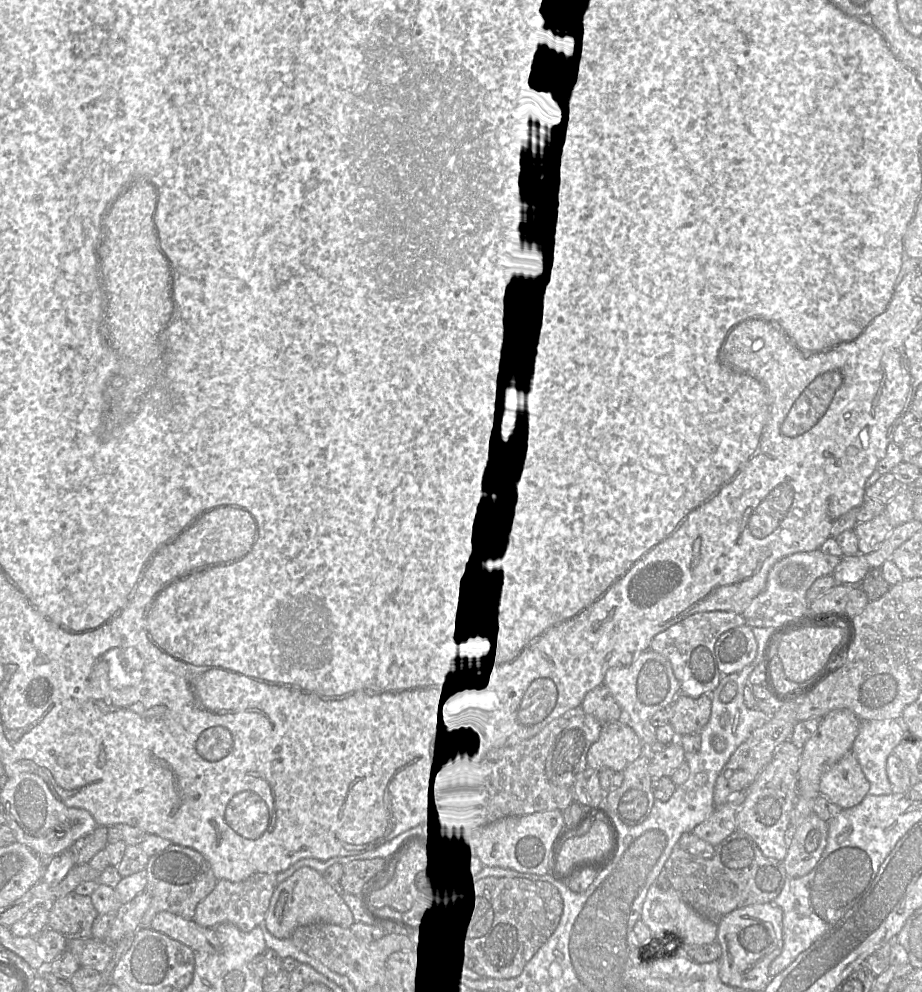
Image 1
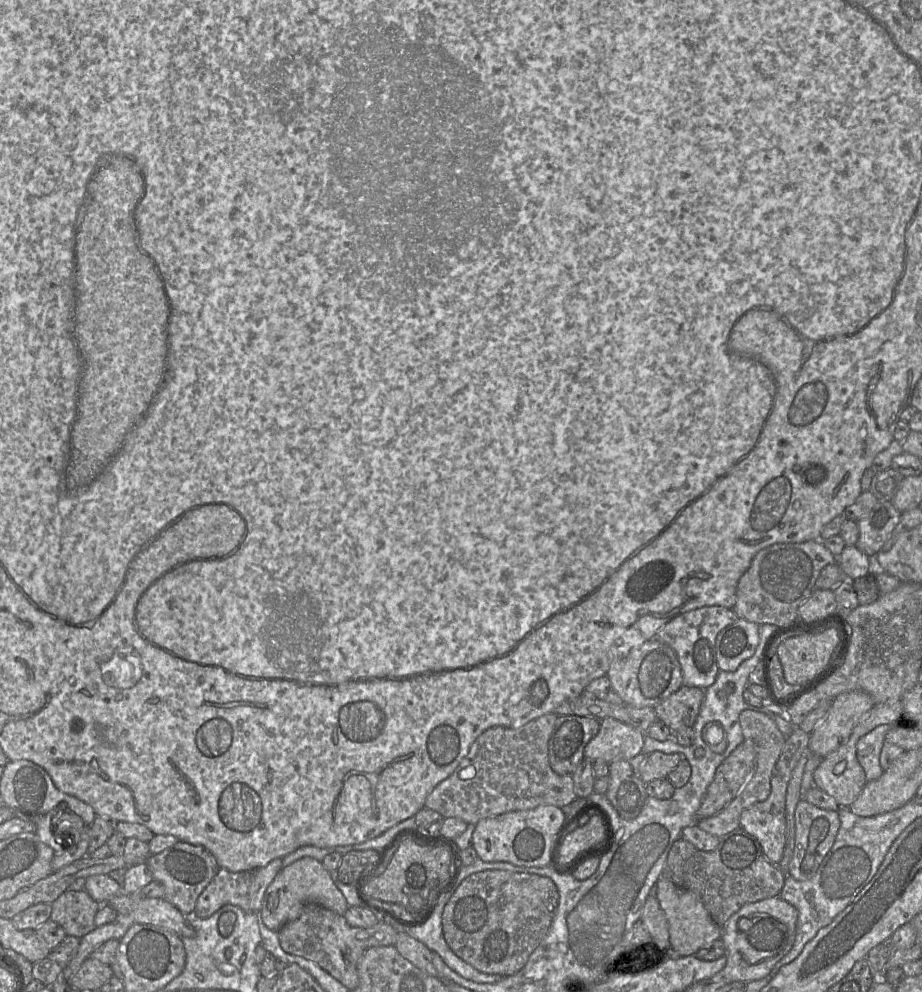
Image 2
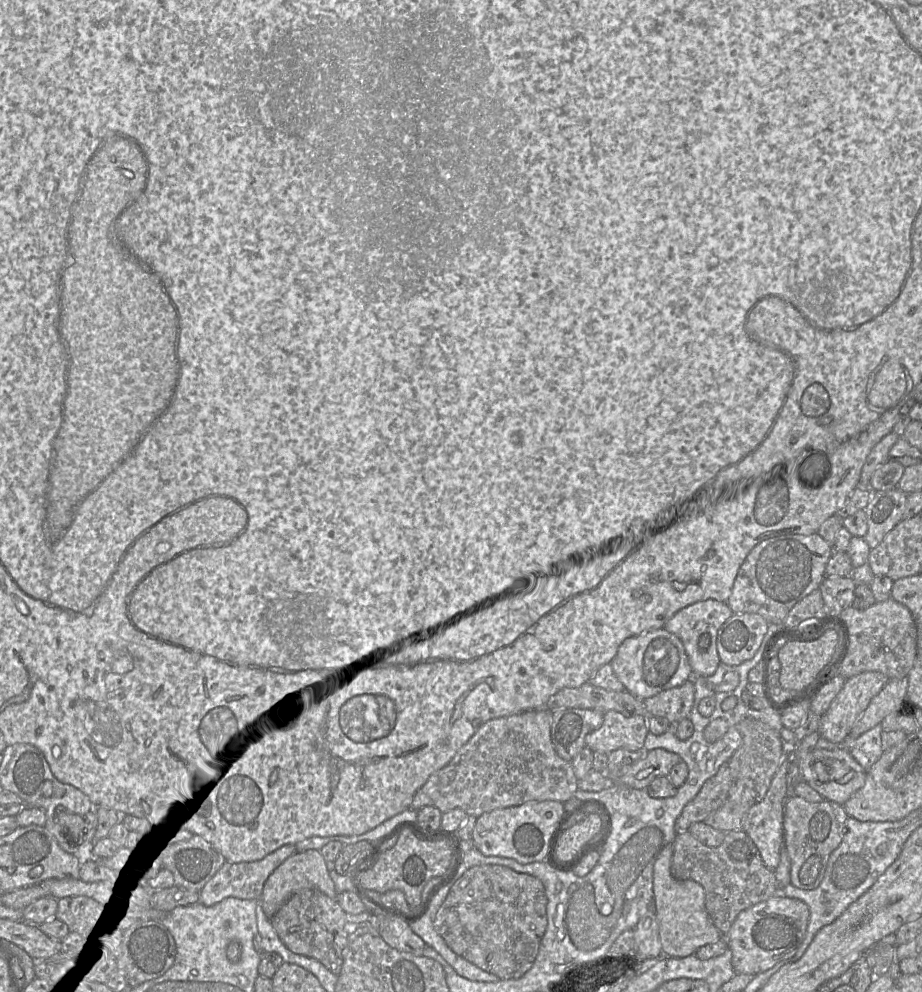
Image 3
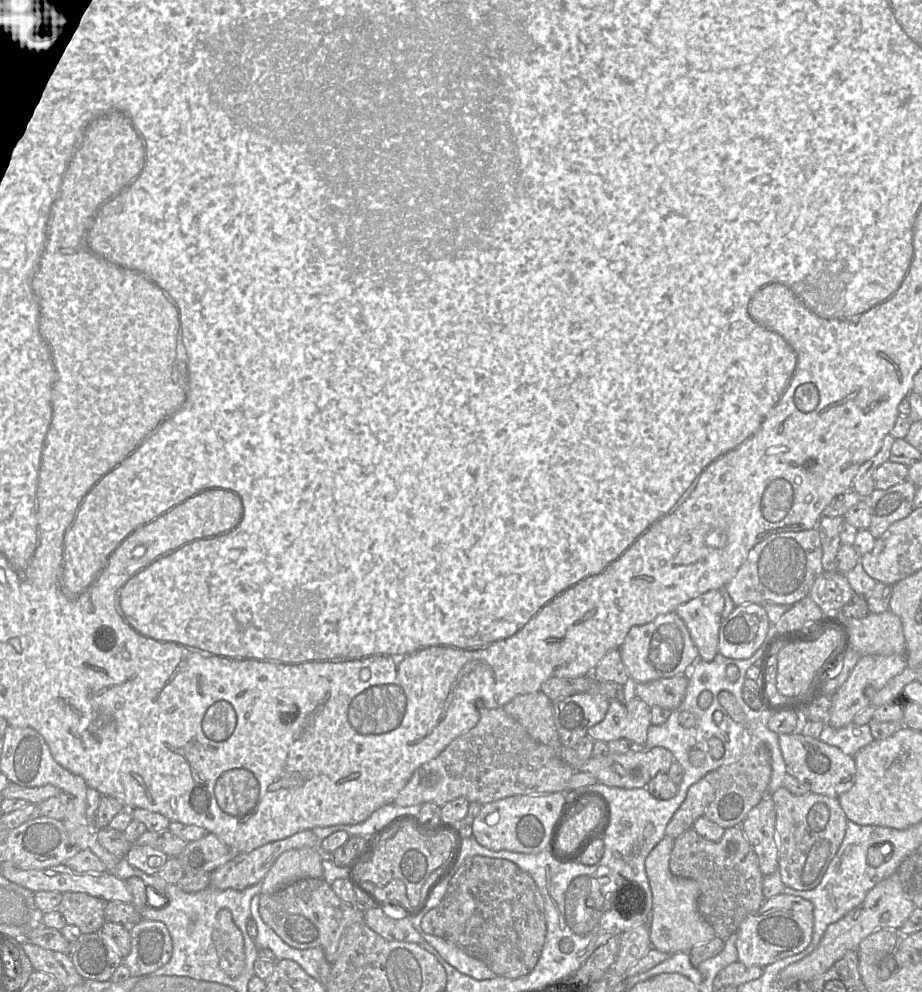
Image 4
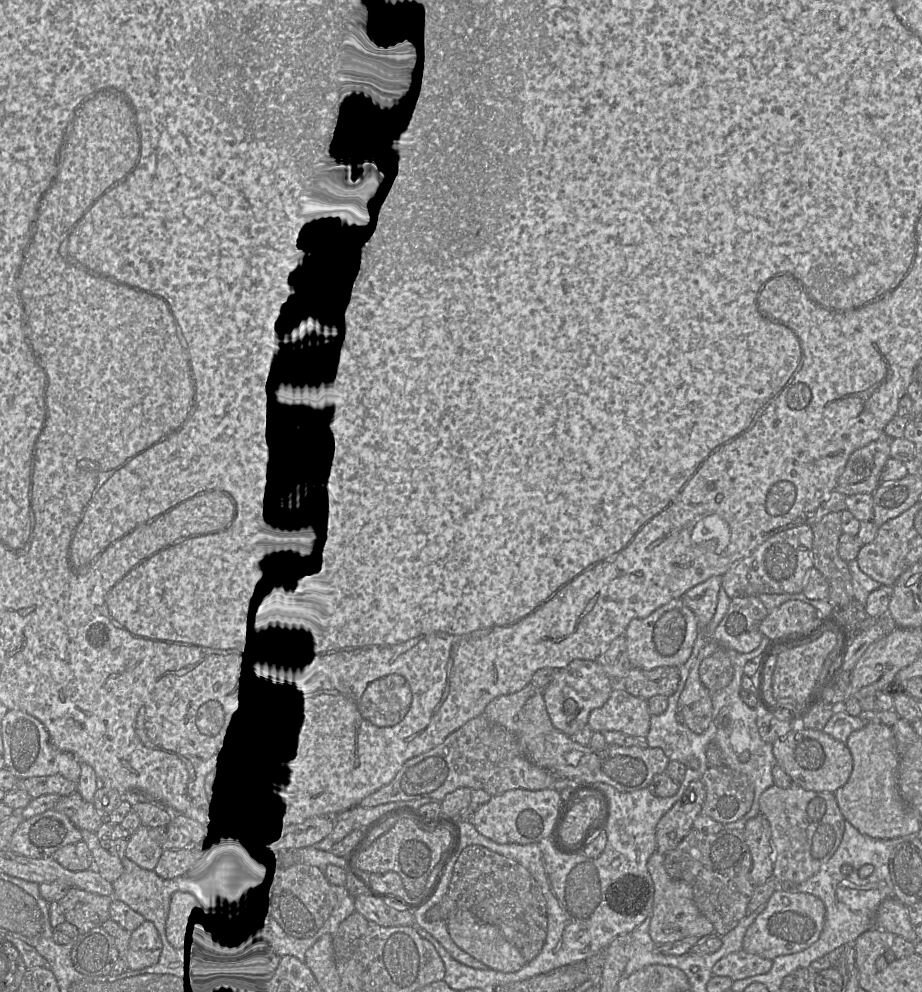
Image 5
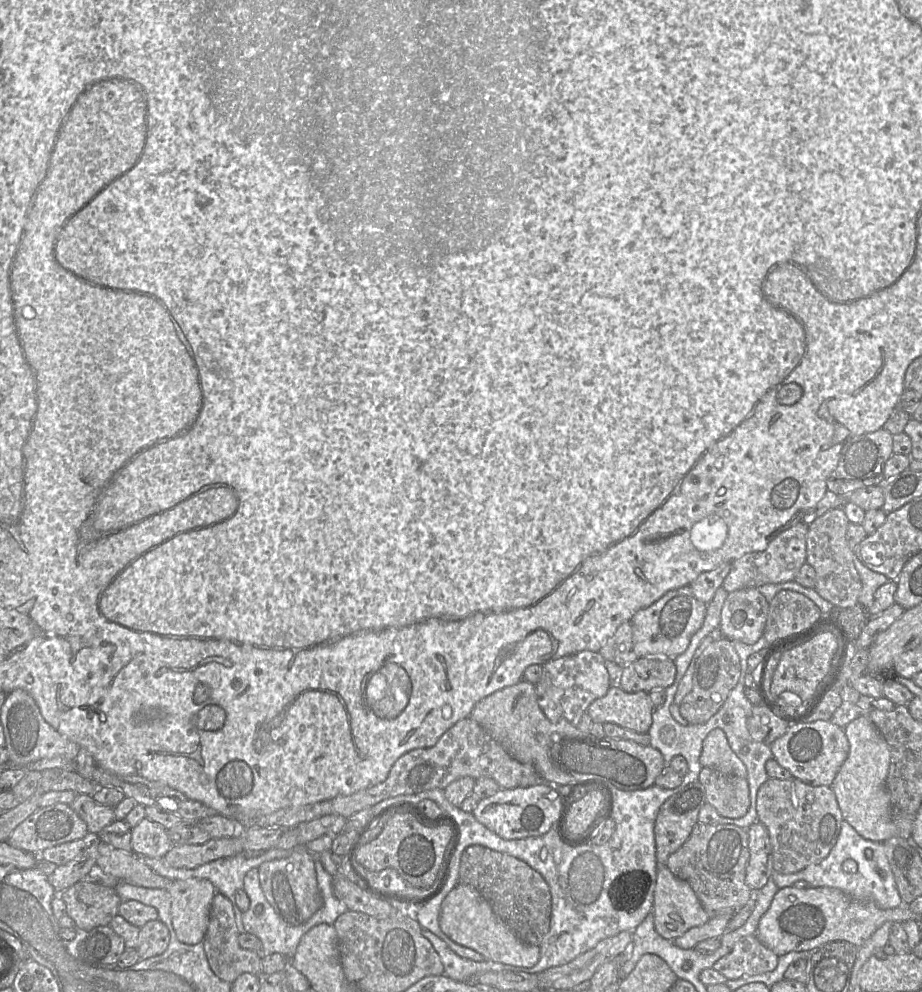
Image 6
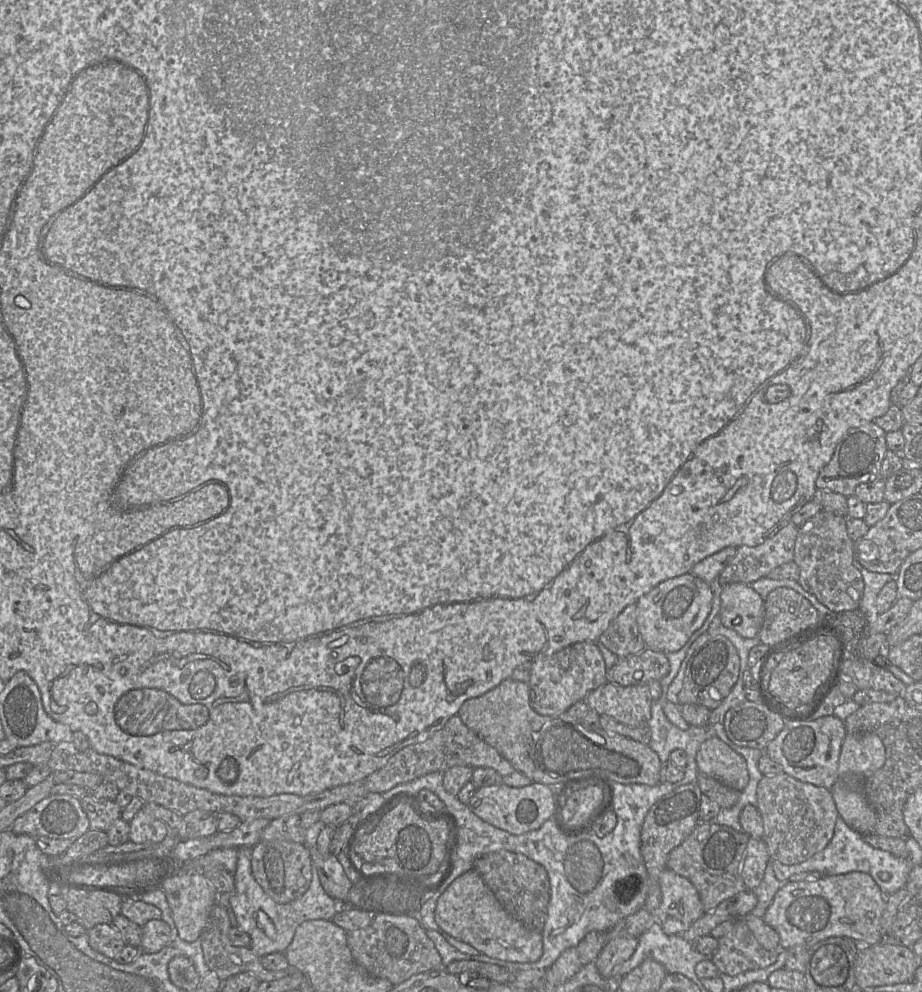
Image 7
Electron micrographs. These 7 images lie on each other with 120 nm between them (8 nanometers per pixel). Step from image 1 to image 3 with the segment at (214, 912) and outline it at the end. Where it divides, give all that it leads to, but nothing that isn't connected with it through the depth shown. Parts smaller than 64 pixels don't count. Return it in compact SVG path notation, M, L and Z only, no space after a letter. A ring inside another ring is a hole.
M288 844L281 846L261 860L239 863L226 861L199 892L199 903L205 906L212 906L228 897L259 901L268 877L282 862L294 853L296 853L296 847Z

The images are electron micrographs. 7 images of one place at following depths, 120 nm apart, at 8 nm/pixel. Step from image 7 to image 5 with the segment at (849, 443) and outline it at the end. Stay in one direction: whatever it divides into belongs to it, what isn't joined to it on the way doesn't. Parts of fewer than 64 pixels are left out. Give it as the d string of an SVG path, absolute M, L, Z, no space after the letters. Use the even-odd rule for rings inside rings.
M883 432L878 439L854 451L837 480L835 491L846 496L873 494L881 484L880 475L890 458L892 440Z

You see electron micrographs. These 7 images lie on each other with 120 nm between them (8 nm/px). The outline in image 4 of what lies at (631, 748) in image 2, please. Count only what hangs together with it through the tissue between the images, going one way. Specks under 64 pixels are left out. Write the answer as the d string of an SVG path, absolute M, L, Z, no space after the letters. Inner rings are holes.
M637 697L627 700L610 700L604 719L588 729L587 735L594 741L609 742L627 739L631 742L646 743L651 724L651 707Z

